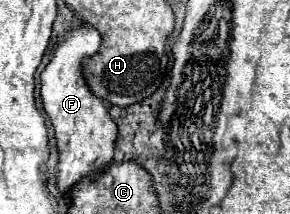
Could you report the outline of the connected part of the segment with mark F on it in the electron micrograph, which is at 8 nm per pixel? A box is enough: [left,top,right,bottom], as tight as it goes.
[40,23,118,191]

